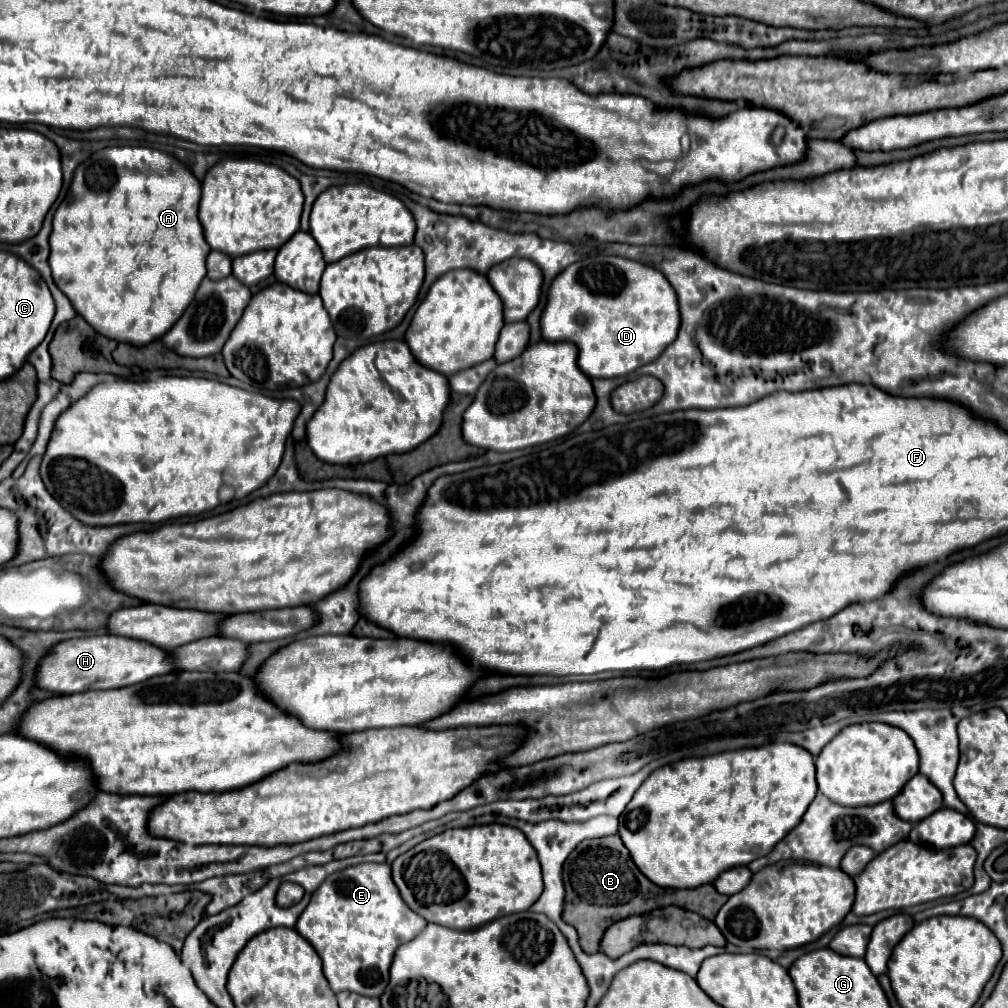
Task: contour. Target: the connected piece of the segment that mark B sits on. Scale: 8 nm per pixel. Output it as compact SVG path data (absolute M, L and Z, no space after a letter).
M620 836L596 838L580 842L574 852L564 862L564 922L572 924L578 930L580 946L584 952L598 952L604 930L628 916L648 914L664 906L680 906L690 912L696 912L708 920L714 920L716 912L726 904L726 896L718 894L712 884L700 886L696 890L668 890L652 884L632 862L628 848L622 844Z

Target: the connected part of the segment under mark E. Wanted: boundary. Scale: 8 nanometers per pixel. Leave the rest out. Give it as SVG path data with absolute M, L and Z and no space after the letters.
M358 864L334 872L328 876L328 880L324 880L324 884L320 884L320 888L312 894L306 910L300 914L296 930L318 952L324 966L324 976L328 978L334 992L350 990L362 996L380 996L388 986L388 970L396 948L418 936L426 924L428 922L412 912L400 898L400 892L390 876L390 864Z

